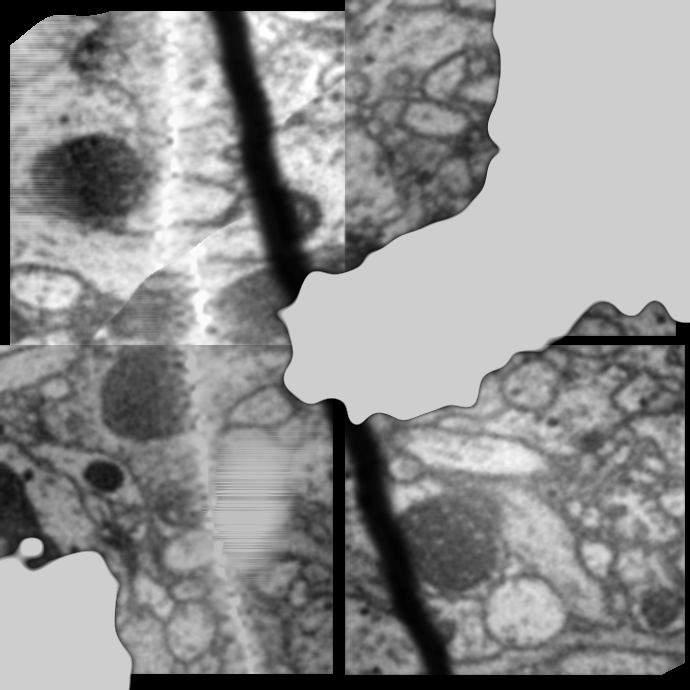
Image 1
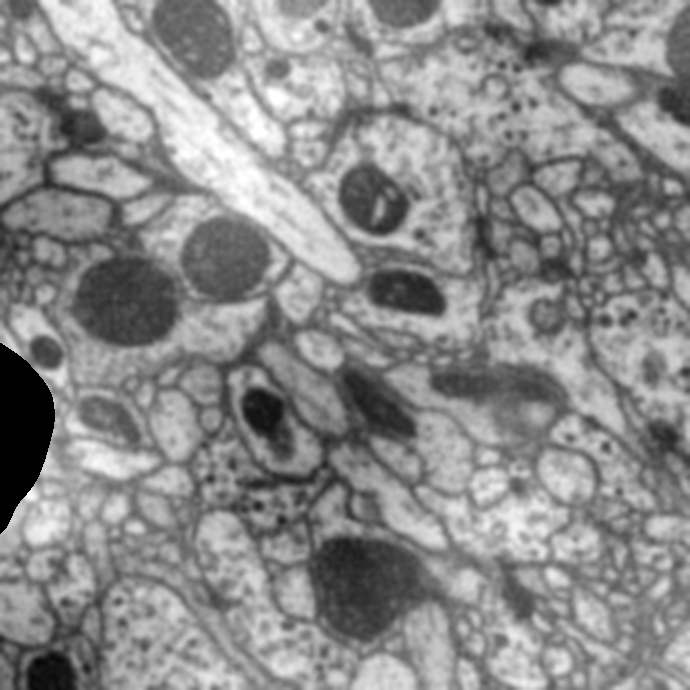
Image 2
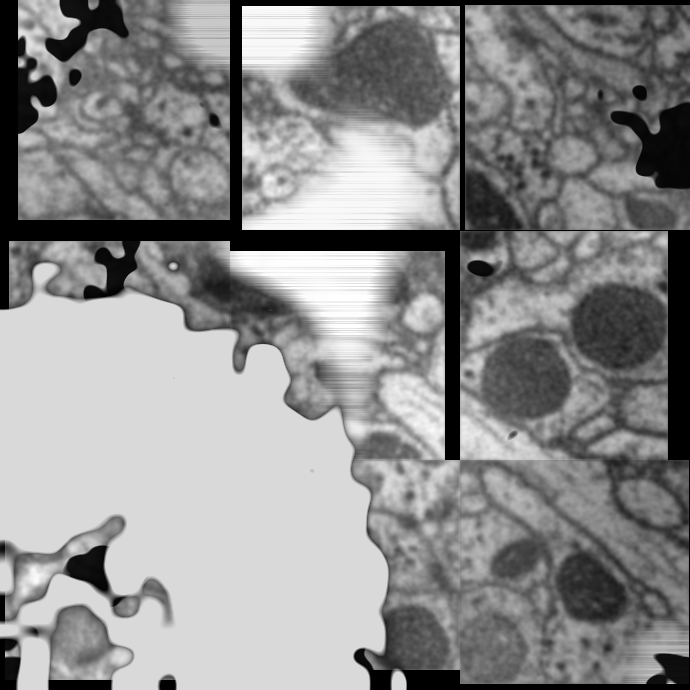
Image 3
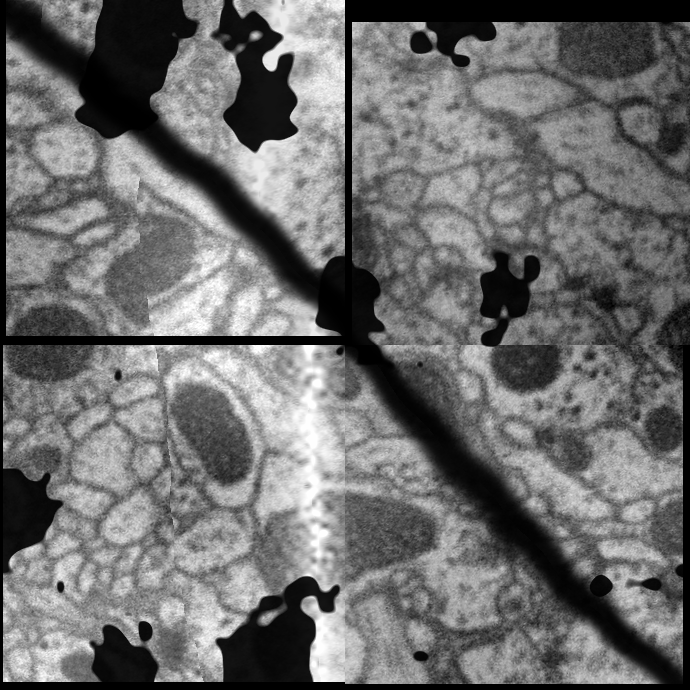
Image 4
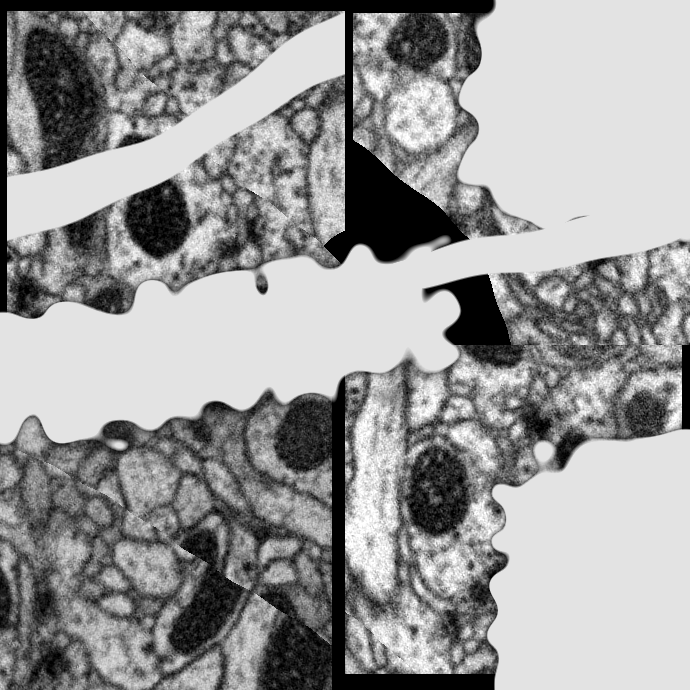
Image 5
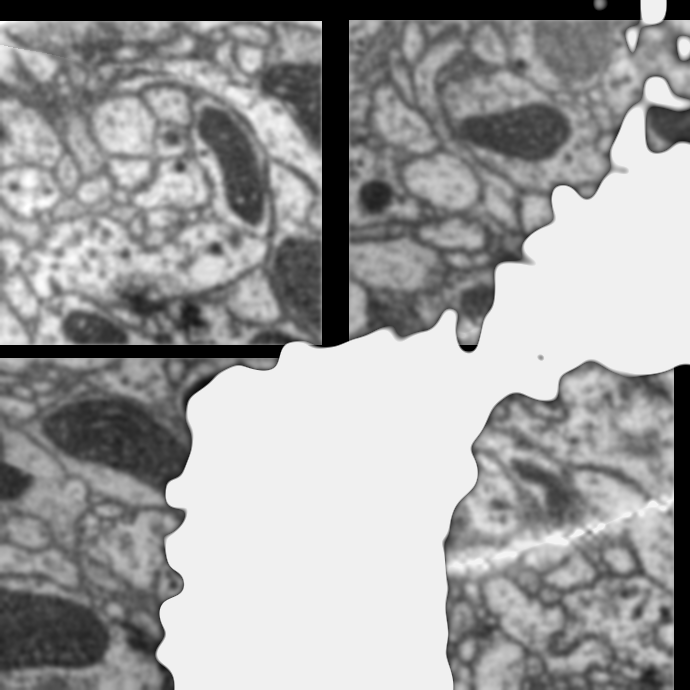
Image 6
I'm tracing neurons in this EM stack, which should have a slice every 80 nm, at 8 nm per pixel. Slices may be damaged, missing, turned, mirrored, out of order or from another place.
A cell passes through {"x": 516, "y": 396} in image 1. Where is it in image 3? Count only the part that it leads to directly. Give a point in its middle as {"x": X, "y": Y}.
{"x": 277, "y": 183}

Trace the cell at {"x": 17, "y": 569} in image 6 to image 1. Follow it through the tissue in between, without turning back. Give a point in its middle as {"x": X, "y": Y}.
{"x": 582, "y": 420}

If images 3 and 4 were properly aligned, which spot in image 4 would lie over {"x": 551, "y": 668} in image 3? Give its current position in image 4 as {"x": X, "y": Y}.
{"x": 91, "y": 12}

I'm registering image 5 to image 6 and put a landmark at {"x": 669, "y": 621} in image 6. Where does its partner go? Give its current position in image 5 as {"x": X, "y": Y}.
{"x": 285, "y": 197}

